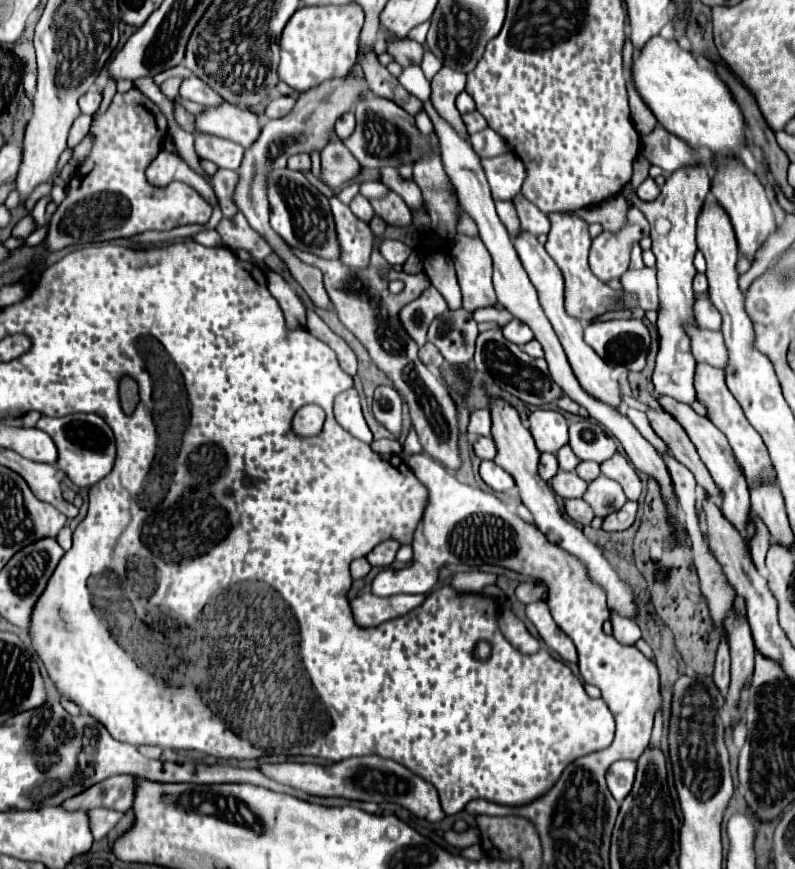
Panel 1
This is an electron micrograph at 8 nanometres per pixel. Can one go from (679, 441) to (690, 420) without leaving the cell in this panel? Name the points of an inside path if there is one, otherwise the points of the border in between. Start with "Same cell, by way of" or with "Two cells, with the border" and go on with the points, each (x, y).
Two cells, with the border (661, 408), (665, 412), (669, 412), (683, 426), (707, 470)

